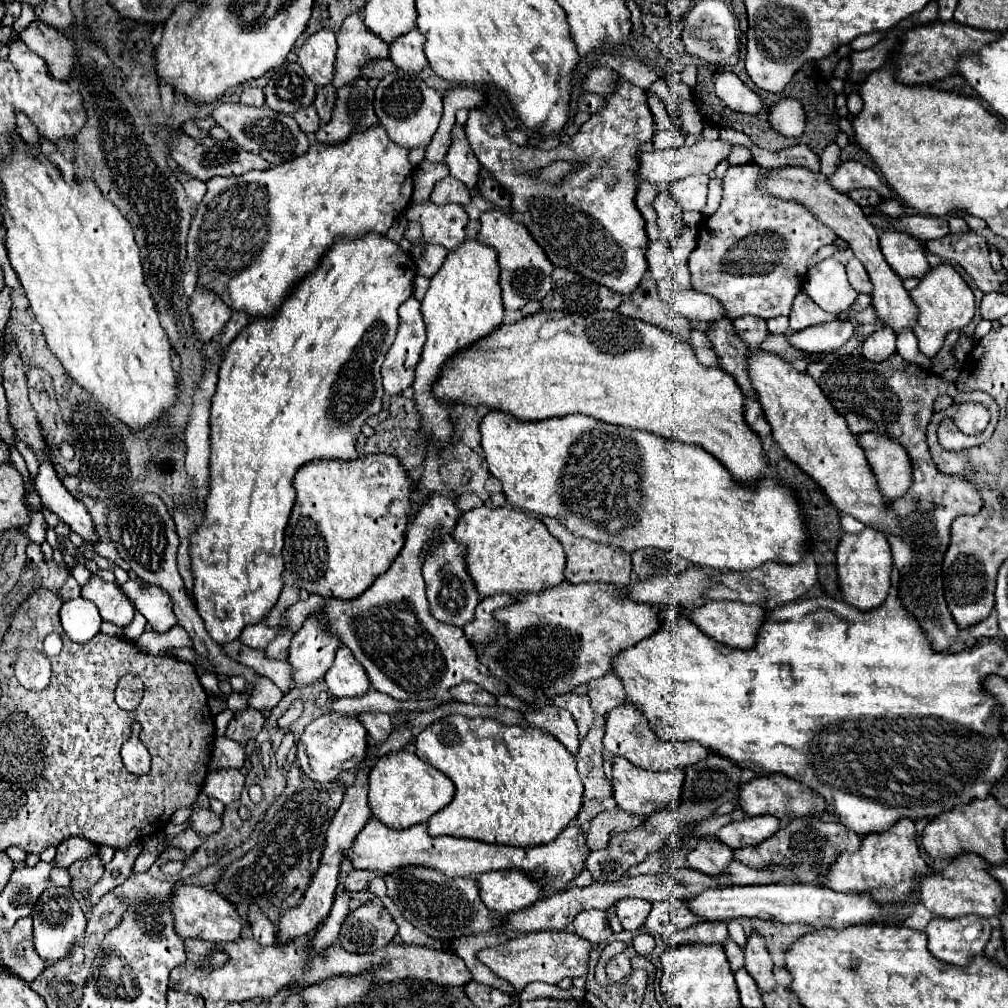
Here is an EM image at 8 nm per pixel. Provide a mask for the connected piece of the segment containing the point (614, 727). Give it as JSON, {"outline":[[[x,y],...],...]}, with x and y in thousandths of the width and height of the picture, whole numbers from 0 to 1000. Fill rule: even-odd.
{"outline":[[[618,697],[612,703],[604,705],[602,717],[600,717],[598,739],[600,739],[600,745],[604,745],[608,749],[616,749],[616,751],[624,753],[630,761],[646,763],[646,765],[662,765],[662,763],[672,763],[672,761],[680,763],[688,757],[693,757],[695,753],[699,753],[703,749],[703,745],[689,735],[676,737],[676,735],[652,733],[650,727],[644,723],[642,713],[624,697]]]}

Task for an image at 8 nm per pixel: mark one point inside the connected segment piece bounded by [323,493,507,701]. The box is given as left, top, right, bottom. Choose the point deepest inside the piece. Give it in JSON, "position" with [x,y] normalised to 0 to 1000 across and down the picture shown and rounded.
{"position":[404,649]}

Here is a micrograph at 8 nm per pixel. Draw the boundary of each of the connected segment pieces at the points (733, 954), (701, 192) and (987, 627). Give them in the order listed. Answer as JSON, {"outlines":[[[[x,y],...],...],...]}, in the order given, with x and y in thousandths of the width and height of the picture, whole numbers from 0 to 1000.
{"outlines":[[[[727,932],[719,934],[719,936],[717,936],[717,941],[719,941],[719,947],[721,947],[721,951],[723,951],[725,961],[727,961],[727,963],[735,961],[735,959],[737,959],[737,955],[739,955],[737,941],[735,941],[735,939],[733,939],[733,938],[731,938]]],[[[686,174],[664,184],[662,188],[670,193],[678,209],[697,209],[701,199],[701,182],[701,174]]],[[[985,606],[979,614],[975,614],[973,618],[961,622],[961,628],[963,628],[967,634],[971,634],[971,632],[987,632],[987,630],[991,630],[991,622],[989,622],[989,610],[987,610],[987,606]]]]}

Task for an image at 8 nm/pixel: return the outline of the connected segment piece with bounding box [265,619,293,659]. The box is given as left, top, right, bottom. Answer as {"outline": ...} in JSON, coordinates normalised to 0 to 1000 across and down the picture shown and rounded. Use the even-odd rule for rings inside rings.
{"outline":[[[283,614],[279,616],[279,624],[275,628],[275,632],[267,638],[267,642],[263,644],[263,648],[271,654],[285,654],[287,652],[287,638],[289,638],[289,632],[291,632],[291,626],[281,622]]]}

